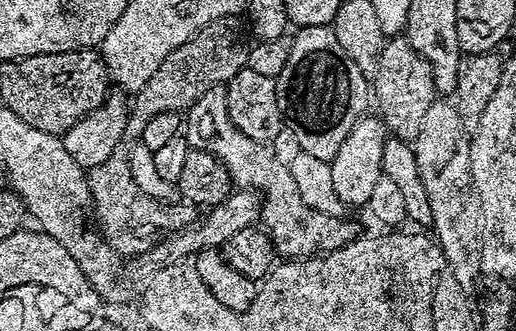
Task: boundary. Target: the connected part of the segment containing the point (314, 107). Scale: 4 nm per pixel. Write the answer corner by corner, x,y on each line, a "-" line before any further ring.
327,26
300,27
297,32
288,43
288,52
286,50
283,52
280,70
274,76
276,104
280,110
283,126
296,138
295,146
310,153
310,157
331,161
342,141
348,136
348,127
344,125
340,127
340,122
348,111
348,75
344,72
346,63
340,52
336,50
336,43

